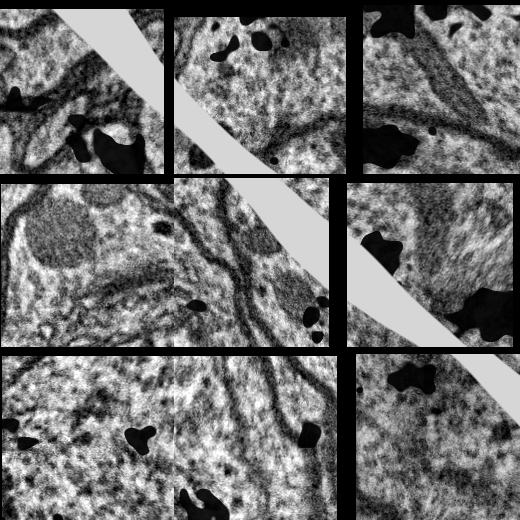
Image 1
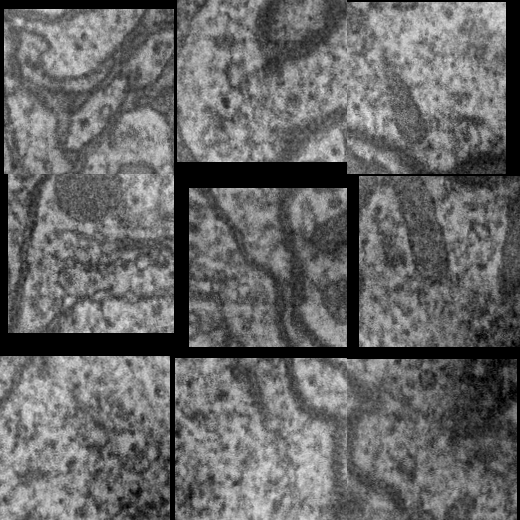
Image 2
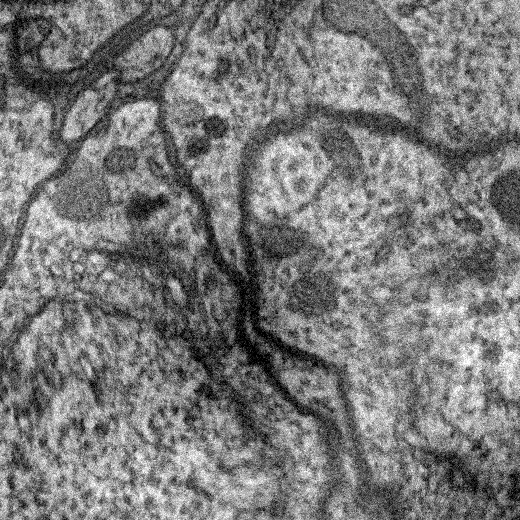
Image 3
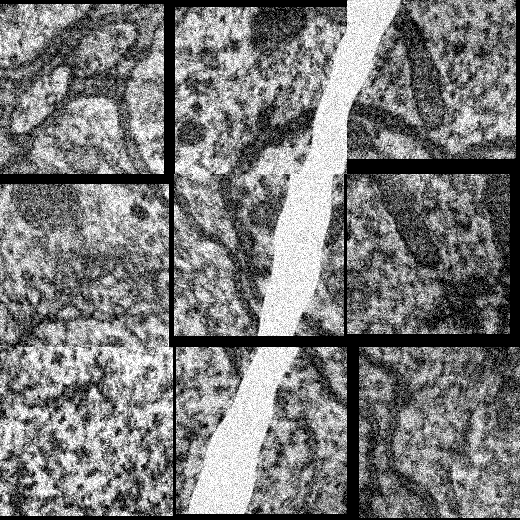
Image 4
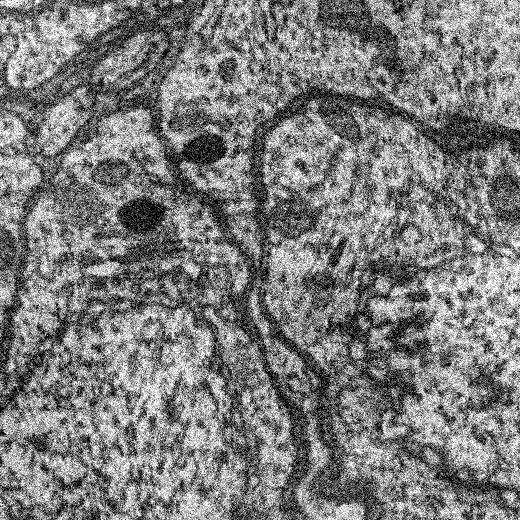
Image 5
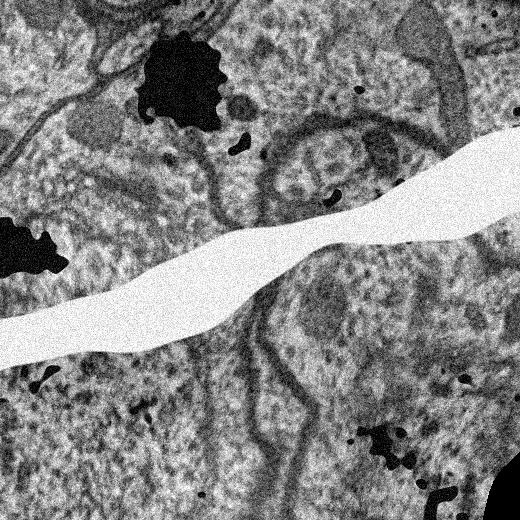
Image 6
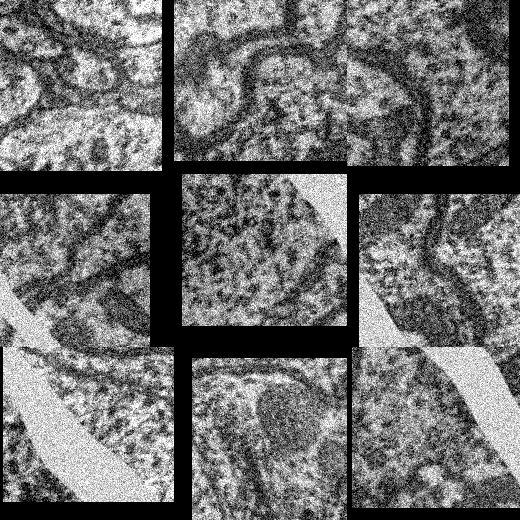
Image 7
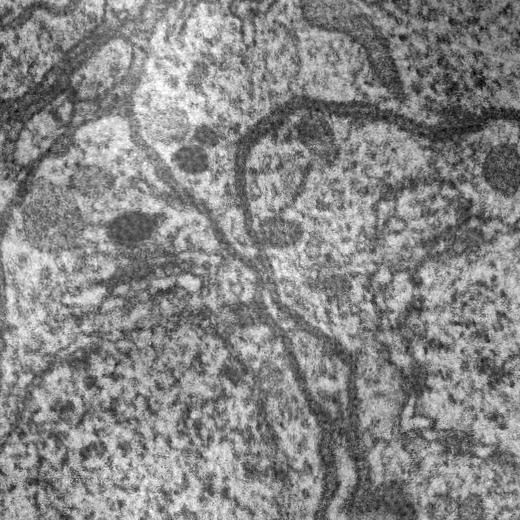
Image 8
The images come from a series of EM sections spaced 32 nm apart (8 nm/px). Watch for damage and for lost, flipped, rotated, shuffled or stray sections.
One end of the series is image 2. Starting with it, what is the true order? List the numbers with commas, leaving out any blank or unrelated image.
2, 7, 4, 1, 6, 3, 8, 5

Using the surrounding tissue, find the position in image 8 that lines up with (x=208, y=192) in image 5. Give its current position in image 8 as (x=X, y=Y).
(x=202, y=203)

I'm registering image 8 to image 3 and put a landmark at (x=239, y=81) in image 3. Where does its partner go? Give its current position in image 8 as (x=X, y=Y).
(x=220, y=83)

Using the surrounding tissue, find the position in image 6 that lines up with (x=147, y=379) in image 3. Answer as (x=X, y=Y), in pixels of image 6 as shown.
(x=137, y=370)

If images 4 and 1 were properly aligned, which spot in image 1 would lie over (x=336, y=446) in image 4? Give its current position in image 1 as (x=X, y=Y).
(x=292, y=488)

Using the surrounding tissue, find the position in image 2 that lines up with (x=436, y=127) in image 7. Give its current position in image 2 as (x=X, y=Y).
(x=349, y=116)

